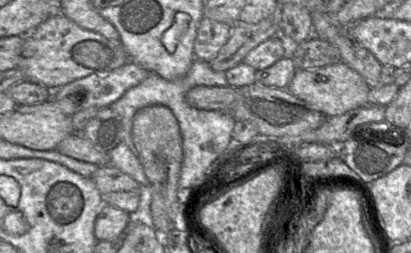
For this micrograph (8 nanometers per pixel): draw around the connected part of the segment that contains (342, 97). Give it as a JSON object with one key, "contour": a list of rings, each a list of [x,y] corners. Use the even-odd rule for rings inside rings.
{"contour":[[[343,61],[319,68],[297,69],[287,89],[325,116],[342,115],[368,104],[369,85]]]}

